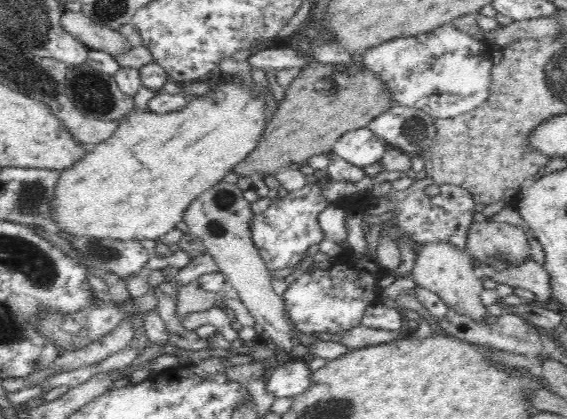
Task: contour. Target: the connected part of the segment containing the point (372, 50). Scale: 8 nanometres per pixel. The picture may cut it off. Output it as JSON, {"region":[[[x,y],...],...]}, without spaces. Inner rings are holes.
{"region":[[[445,24],[430,32],[392,39],[370,47],[362,53],[365,67],[374,72],[391,94],[392,105],[399,104],[422,109],[434,118],[457,117],[479,107],[491,93],[491,52],[489,46],[459,31],[453,24]]]}

